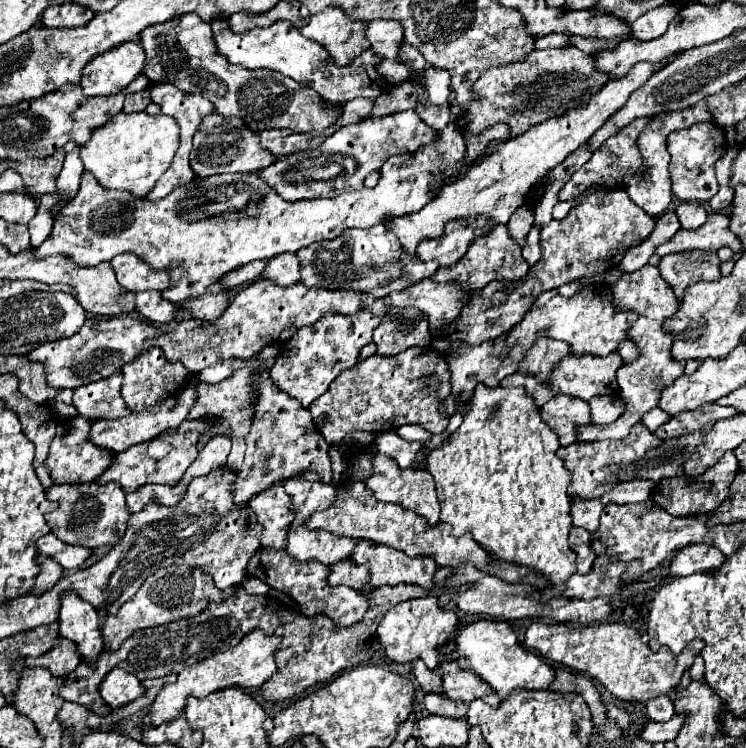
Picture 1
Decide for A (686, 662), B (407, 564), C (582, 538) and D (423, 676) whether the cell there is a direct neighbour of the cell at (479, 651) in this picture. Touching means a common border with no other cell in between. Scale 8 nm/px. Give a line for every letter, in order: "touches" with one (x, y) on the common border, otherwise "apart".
A: touches (539, 655)
B: apart
C: apart
D: apart

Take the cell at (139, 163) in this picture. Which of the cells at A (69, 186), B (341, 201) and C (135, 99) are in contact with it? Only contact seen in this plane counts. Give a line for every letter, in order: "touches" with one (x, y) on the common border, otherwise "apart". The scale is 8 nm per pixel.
A: touches (81, 158)
B: touches (112, 189)
C: touches (133, 112)

